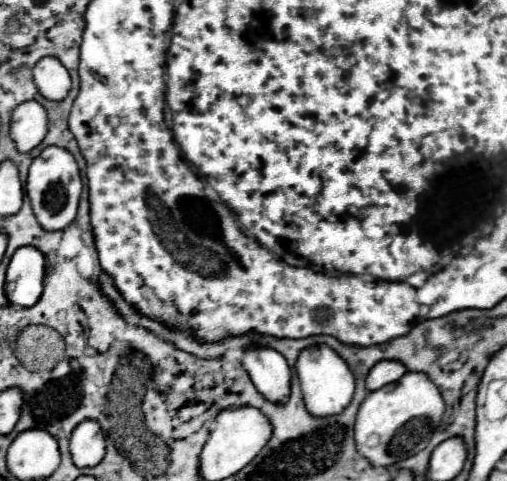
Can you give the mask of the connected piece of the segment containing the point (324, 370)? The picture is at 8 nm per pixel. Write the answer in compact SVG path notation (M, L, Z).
M317 345L305 349L299 359L297 359L297 377L301 381L301 391L303 391L303 401L305 407L311 415L315 417L331 417L341 413L353 397L355 389L355 379L347 367L347 363L327 345Z

